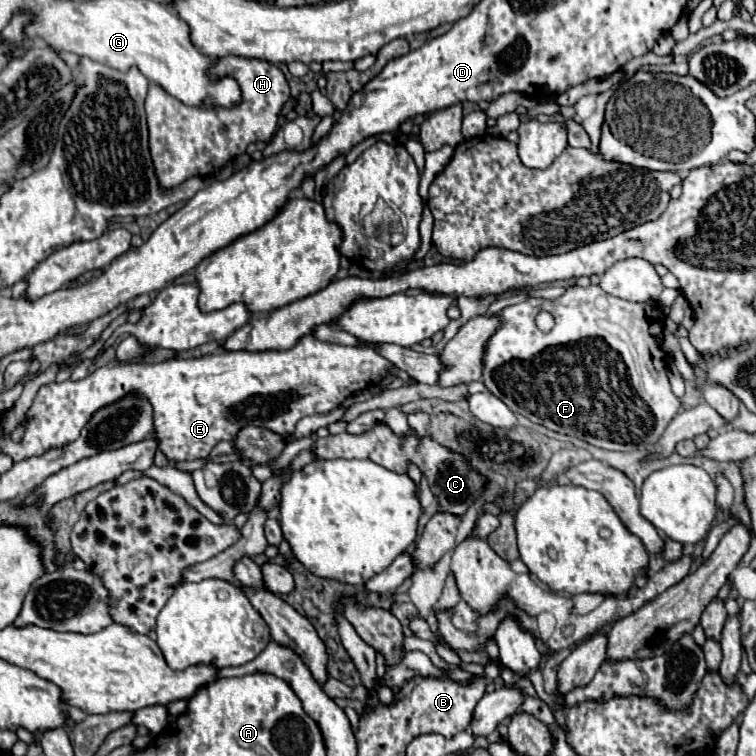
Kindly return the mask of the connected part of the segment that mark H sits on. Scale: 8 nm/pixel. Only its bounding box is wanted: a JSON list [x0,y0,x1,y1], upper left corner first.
[145,56,291,190]

